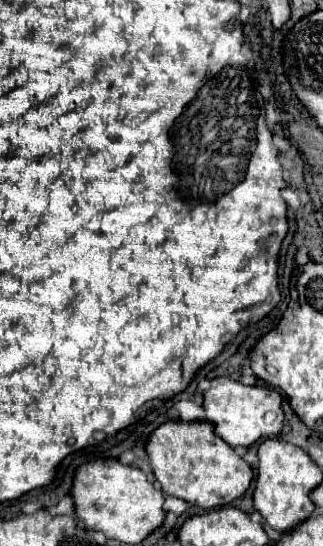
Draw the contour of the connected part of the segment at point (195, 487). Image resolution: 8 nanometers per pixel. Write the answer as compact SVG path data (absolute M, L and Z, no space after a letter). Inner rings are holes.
M165 422L153 432L145 450L161 490L167 496L181 498L203 510L237 500L253 480L251 466L213 432L211 422Z

